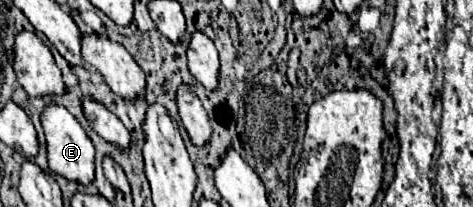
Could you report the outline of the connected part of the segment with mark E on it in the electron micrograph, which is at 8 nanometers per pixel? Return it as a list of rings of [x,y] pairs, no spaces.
[[[49,104],[43,114],[41,114],[41,124],[47,136],[47,158],[49,158],[49,168],[77,184],[91,184],[95,178],[95,148],[91,138],[85,134],[81,124],[63,108],[57,104]]]

